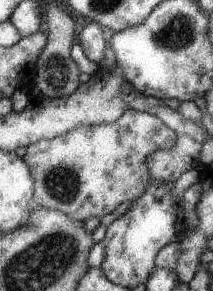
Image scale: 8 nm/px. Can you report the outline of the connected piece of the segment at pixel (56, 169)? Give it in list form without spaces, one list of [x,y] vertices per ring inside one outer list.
[[[126,111],[117,121],[101,125],[80,125],[61,137],[40,139],[28,145],[26,155],[22,157],[33,173],[36,183],[34,200],[37,207],[60,211],[74,218],[74,221],[88,221],[91,217],[103,218],[122,203],[132,202],[146,192],[150,183],[149,167],[146,165],[148,155],[156,150],[172,149],[176,145],[177,134],[169,129],[160,118],[153,114]]]

